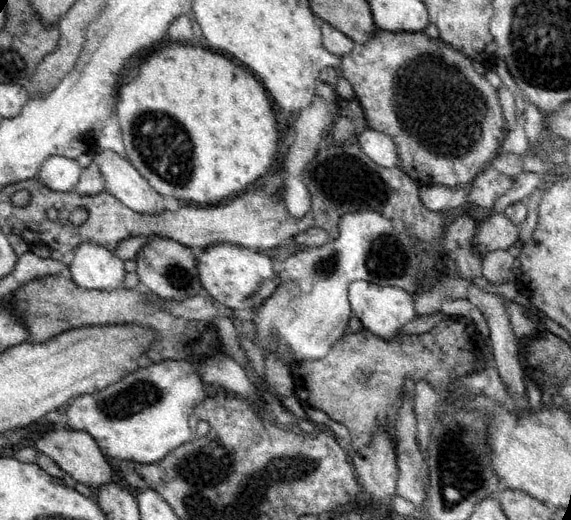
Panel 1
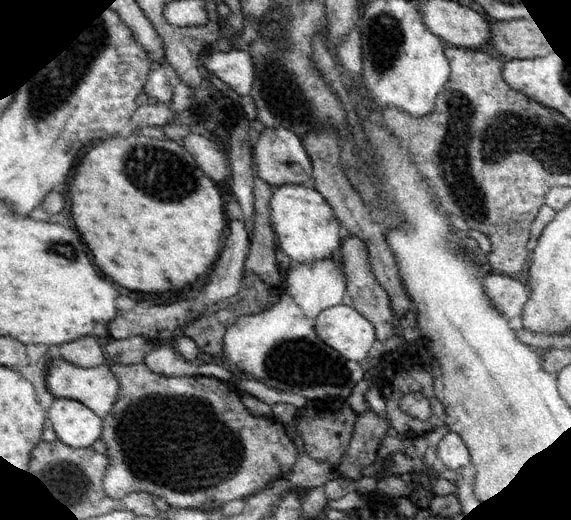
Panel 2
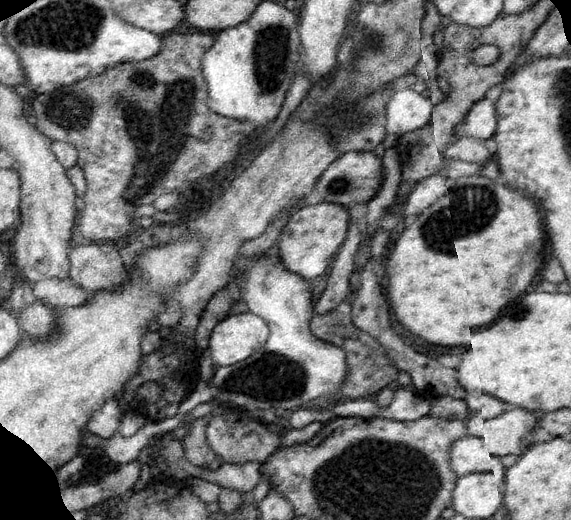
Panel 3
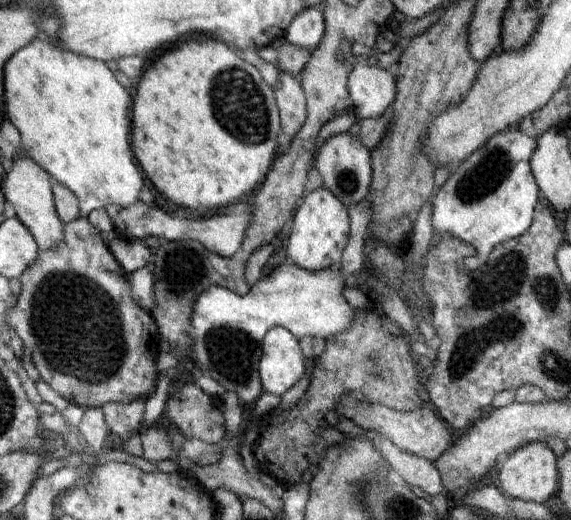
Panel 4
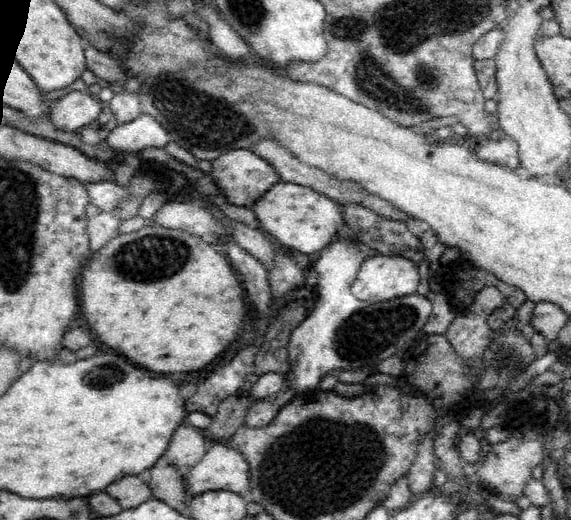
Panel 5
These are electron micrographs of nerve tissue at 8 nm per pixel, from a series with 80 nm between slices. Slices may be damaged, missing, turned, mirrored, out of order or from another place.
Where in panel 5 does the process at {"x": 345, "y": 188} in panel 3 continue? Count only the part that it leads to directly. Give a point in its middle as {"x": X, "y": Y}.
{"x": 242, "y": 177}

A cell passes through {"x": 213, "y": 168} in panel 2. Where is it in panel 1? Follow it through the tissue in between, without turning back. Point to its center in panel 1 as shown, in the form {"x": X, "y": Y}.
{"x": 124, "y": 181}

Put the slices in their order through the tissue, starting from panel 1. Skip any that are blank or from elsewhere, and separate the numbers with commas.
1, 4, 3, 2, 5

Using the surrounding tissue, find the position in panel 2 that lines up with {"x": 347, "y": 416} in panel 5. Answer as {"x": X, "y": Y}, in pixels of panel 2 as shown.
{"x": 231, "y": 418}

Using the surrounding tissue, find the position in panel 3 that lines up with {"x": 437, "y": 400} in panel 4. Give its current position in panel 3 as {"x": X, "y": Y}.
{"x": 112, "y": 232}

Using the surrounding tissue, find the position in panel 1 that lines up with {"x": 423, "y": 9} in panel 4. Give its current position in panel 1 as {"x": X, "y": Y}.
{"x": 0, "y": 271}

